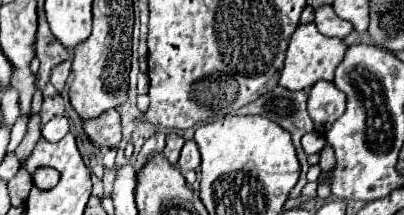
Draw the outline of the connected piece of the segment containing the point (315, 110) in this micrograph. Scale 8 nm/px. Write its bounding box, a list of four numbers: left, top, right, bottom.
[308,81,346,135]

